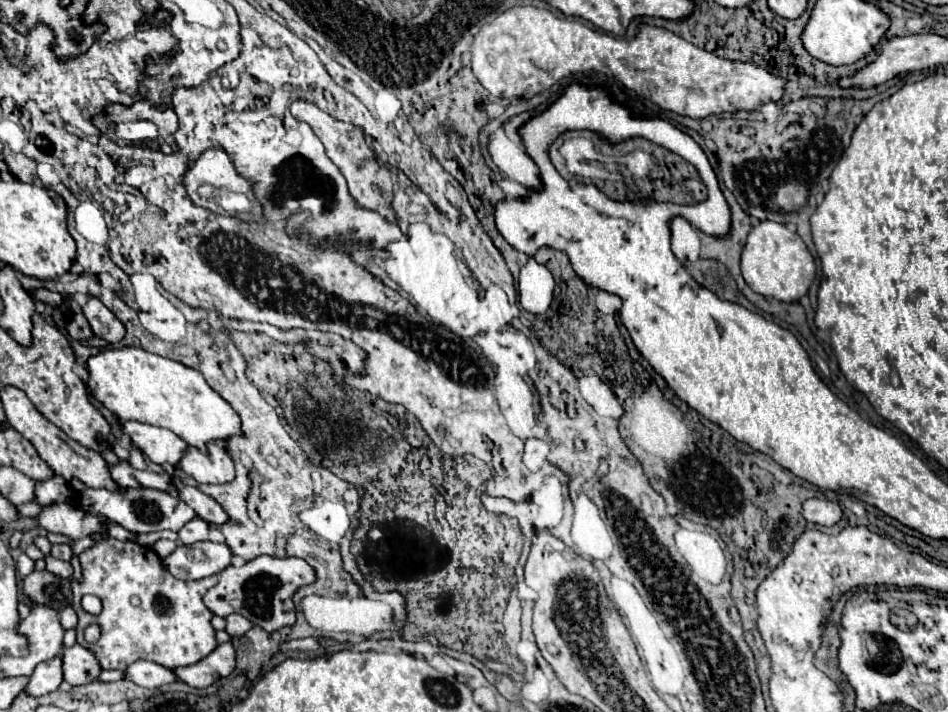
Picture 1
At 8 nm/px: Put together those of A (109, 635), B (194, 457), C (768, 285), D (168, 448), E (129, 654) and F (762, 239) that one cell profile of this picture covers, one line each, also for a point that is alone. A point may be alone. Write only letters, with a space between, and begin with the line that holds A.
A E
B
C F
D

